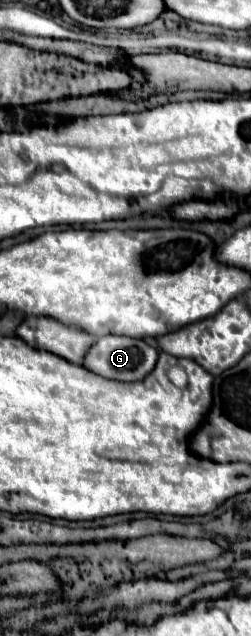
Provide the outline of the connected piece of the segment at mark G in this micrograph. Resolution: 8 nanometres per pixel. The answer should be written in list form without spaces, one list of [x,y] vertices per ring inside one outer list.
[[[106,335],[100,337],[84,355],[82,359],[82,367],[106,377],[106,379],[114,379],[114,381],[142,381],[156,365],[158,359],[158,351],[154,347],[150,347],[146,341],[134,341],[130,337],[114,337],[114,335]]]

